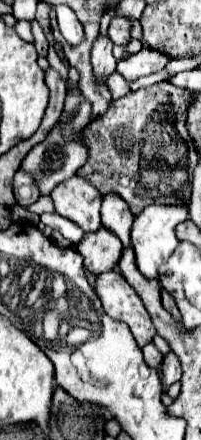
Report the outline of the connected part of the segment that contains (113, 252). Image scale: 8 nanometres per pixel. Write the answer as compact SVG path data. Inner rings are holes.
M100 227L94 233L86 233L78 243L78 251L84 257L84 267L92 275L112 271L120 259L122 243L106 227Z

